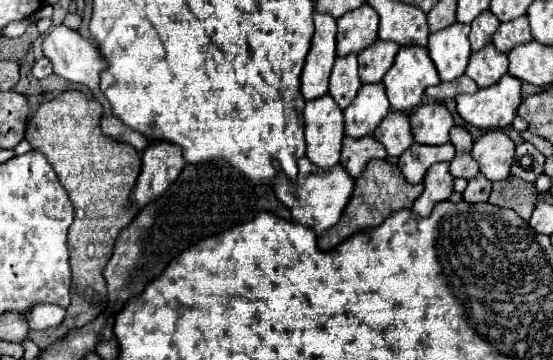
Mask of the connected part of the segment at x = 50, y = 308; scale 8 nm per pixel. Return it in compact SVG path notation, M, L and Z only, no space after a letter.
M36 305L26 313L26 321L30 329L42 331L50 327L58 327L64 319L64 309L56 305Z

